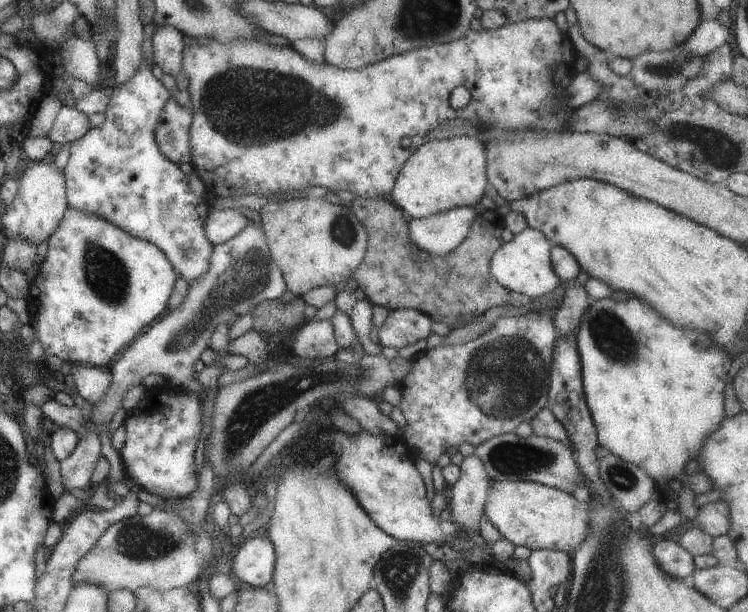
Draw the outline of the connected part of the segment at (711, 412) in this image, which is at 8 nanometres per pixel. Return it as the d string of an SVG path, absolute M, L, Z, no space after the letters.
M611 296L594 300L590 306L583 312L581 322L577 326L575 334L575 347L577 348L577 356L579 356L579 365L581 366L581 384L583 384L583 396L585 403L591 416L593 427L595 428L596 442L599 447L602 447L607 453L621 458L626 462L635 464L641 468L653 482L656 483L658 489L658 497L661 499L665 494L665 490L669 489L665 482L671 480L684 470L687 460L694 459L697 455L697 450L701 446L701 442L717 430L717 426L723 420L724 411L724 387L726 384L726 374L730 368L732 357L728 355L726 350L719 350L717 346L711 344L711 340L707 338L707 334L703 332L693 332L693 330L683 330L683 328L673 328L669 322L661 320L659 316L655 316L655 312L641 300L637 298L629 298L625 302L613 302Z

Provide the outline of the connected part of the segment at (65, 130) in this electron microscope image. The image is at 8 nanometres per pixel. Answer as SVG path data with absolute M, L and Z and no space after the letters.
M62 104L46 137L58 148L62 144L71 145L90 128L87 114L83 114L74 106L68 107Z

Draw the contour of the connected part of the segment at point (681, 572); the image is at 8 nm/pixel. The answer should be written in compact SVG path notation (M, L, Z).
M672 539L659 540L653 548L651 553L655 558L655 562L659 564L659 568L679 580L688 580L690 575L694 572L692 556L686 552L678 542Z

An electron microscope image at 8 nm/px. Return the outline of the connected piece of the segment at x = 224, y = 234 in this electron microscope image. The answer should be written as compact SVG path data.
M235 208L212 209L203 224L203 234L213 245L217 245L233 238L247 221L248 219Z

